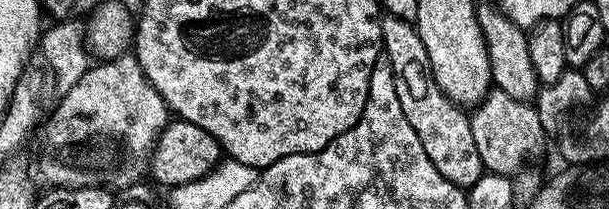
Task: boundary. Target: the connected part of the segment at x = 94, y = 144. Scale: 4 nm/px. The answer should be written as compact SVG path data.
M123 55L96 64L86 70L82 79L70 87L70 91L66 91L61 101L56 102L39 130L40 158L34 164L34 169L37 174L40 172L45 186L62 189L99 187L117 191L138 184L149 172L152 148L170 120L169 107L162 95L154 91L150 79L146 79L142 67L137 65L135 56Z

